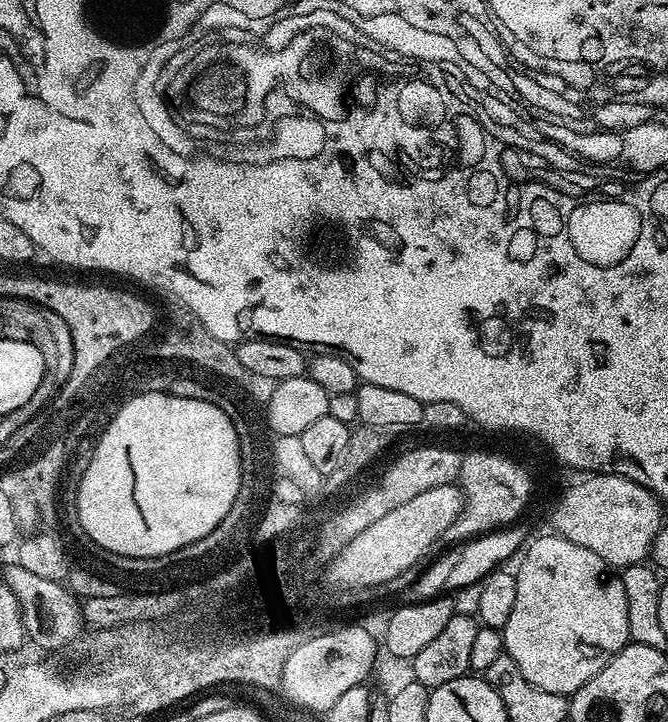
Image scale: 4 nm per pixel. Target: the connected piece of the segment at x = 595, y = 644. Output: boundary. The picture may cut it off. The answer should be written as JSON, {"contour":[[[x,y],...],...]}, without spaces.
{"contour":[[[555,534],[540,536],[532,542],[523,549],[522,570],[516,575],[518,594],[514,598],[514,611],[502,630],[504,651],[518,662],[518,670],[522,670],[526,682],[538,686],[538,690],[571,697],[629,643],[626,590],[619,575],[613,574],[594,550],[574,546],[574,542]]]}

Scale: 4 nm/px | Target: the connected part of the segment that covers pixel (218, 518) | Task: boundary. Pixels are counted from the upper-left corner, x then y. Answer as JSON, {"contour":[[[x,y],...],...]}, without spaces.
{"contour":[[[184,394],[179,400],[150,400],[150,402],[132,403],[130,408],[124,410],[130,416],[124,416],[124,432],[116,432],[116,448],[102,448],[100,450],[100,464],[92,464],[92,480],[84,480],[84,493],[78,497],[80,503],[79,522],[87,532],[91,543],[95,547],[112,551],[114,554],[125,555],[126,558],[158,558],[178,551],[188,544],[194,544],[206,538],[214,531],[220,522],[230,513],[235,499],[238,498],[241,479],[241,460],[239,440],[232,425],[232,420],[218,406],[210,402],[197,399],[191,394]]]}

